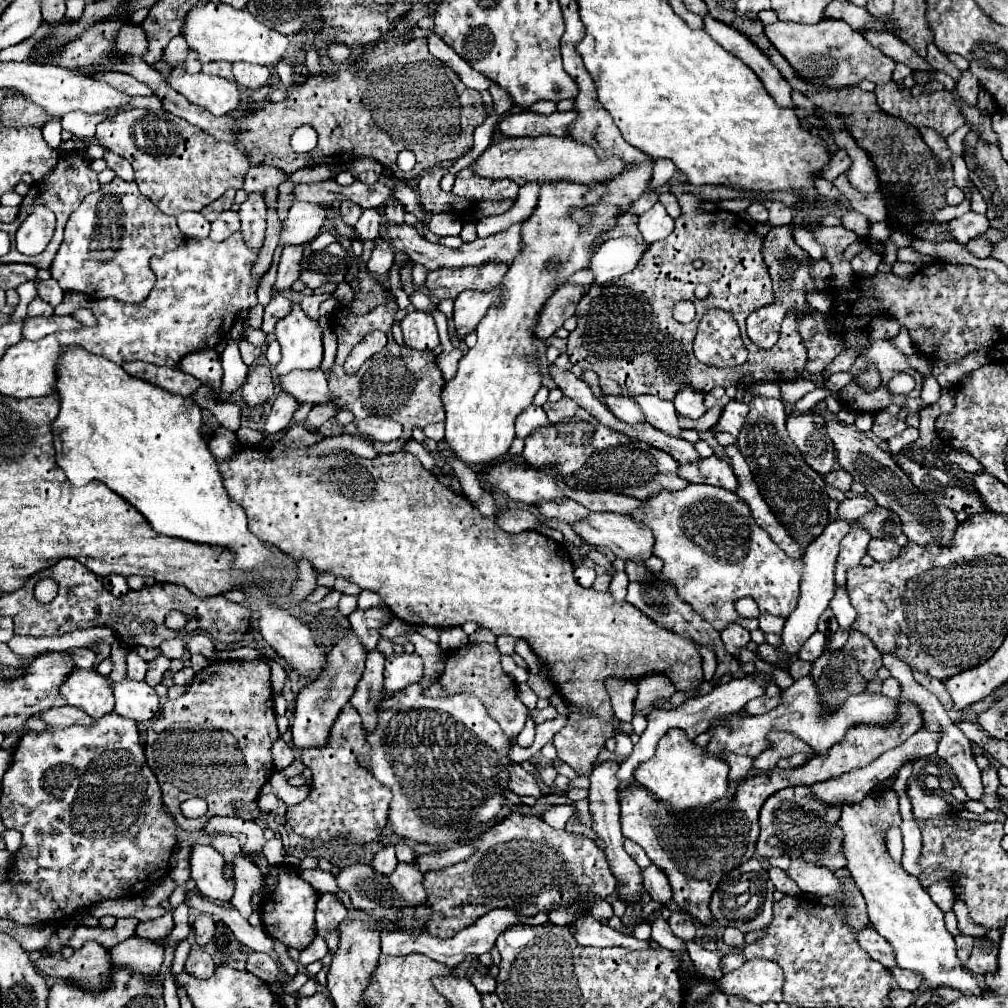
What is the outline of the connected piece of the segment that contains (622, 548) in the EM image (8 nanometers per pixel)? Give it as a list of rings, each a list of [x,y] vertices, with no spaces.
[[[592,513],[588,521],[576,525],[576,533],[588,545],[608,547],[624,561],[646,561],[654,547],[654,535],[646,525],[616,513]]]

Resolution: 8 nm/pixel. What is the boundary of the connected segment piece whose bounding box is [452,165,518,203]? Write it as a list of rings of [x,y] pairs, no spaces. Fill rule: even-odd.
[[[468,165],[456,175],[452,193],[476,203],[486,199],[516,199],[518,185],[512,179],[480,177],[472,171],[472,165]]]

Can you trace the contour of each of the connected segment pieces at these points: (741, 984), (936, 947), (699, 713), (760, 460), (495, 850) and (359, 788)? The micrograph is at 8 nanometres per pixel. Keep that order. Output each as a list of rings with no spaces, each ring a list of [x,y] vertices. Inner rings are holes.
[[[750,959],[746,961],[740,969],[726,973],[718,985],[720,989],[724,989],[724,993],[732,993],[732,995],[740,995],[746,1001],[752,1001],[756,1005],[762,1005],[766,1001],[782,1001],[782,969],[768,959]]]
[[[892,791],[842,807],[838,825],[844,829],[844,855],[848,859],[848,871],[866,899],[870,923],[892,945],[896,965],[920,975],[928,989],[952,987],[964,995],[982,995],[984,991],[978,979],[964,969],[956,957],[954,937],[944,925],[942,909],[930,899],[920,881],[908,877],[902,865],[894,863],[886,851],[882,831],[900,823],[898,795]]]
[[[754,673],[752,677],[748,675],[748,677],[744,677],[744,679],[732,679],[730,683],[716,685],[710,693],[700,695],[700,697],[696,697],[696,699],[688,699],[688,701],[684,701],[682,705],[678,705],[678,707],[674,707],[674,709],[654,709],[654,711],[646,717],[646,719],[648,719],[648,727],[646,727],[646,731],[640,735],[638,743],[634,745],[634,751],[630,753],[630,757],[628,757],[626,761],[620,763],[620,769],[618,769],[618,773],[616,773],[616,779],[618,779],[618,783],[620,783],[620,785],[618,785],[618,791],[622,791],[622,789],[626,789],[626,787],[630,787],[630,785],[634,783],[634,771],[636,771],[636,767],[638,767],[640,763],[648,761],[648,759],[654,755],[658,741],[664,737],[664,733],[666,733],[668,729],[678,727],[678,729],[682,729],[682,731],[688,735],[690,741],[694,741],[700,733],[708,731],[708,725],[712,725],[712,721],[724,719],[726,715],[732,715],[732,713],[738,713],[738,711],[742,711],[742,707],[744,707],[750,699],[760,697],[760,695],[764,693],[764,683],[766,683],[766,681],[770,681],[766,675]]]
[[[754,397],[750,401],[748,421],[738,437],[740,453],[746,457],[754,481],[758,483],[764,501],[776,515],[776,519],[786,527],[790,537],[800,545],[800,553],[824,531],[828,525],[828,493],[824,479],[812,471],[800,457],[796,445],[792,445],[786,433],[786,411],[782,401]]]
[[[510,813],[502,823],[476,837],[472,845],[476,847],[476,853],[468,861],[438,871],[428,871],[424,875],[424,889],[428,893],[426,905],[430,909],[426,933],[434,937],[452,937],[460,929],[474,925],[476,919],[480,919],[484,913],[488,913],[488,909],[494,909],[496,905],[512,905],[512,909],[520,909],[520,913],[528,913],[528,917],[532,917],[540,911],[552,911],[560,903],[582,901],[588,907],[590,903],[586,893],[594,893],[606,899],[616,891],[616,879],[610,873],[606,855],[596,847],[592,839],[552,829],[548,823],[532,815]]]
[[[348,703],[336,719],[336,725],[332,725],[330,745],[326,745],[324,749],[302,751],[302,761],[314,773],[314,783],[310,787],[310,795],[302,803],[294,805],[294,809],[288,809],[288,823],[298,835],[320,843],[336,837],[366,843],[382,833],[382,829],[386,827],[388,803],[392,799],[392,793],[388,793],[388,789],[380,785],[372,777],[372,773],[360,767],[358,757],[364,753],[368,753],[364,727],[360,715]]]

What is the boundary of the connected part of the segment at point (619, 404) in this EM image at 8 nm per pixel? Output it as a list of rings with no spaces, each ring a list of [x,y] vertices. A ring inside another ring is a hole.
[[[606,397],[606,405],[610,407],[610,411],[624,423],[628,425],[640,425],[640,423],[648,423],[640,405],[634,403],[632,399],[618,399],[618,397]]]

